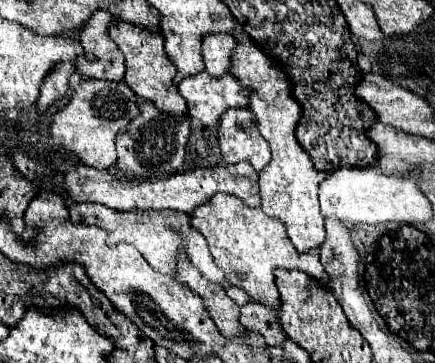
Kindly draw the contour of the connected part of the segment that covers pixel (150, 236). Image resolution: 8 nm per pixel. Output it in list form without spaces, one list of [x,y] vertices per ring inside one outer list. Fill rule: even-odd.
[[[69,204],[67,206],[71,222],[77,224],[93,224],[99,226],[103,230],[107,230],[109,234],[109,244],[119,244],[119,242],[127,242],[133,244],[143,258],[159,272],[167,274],[167,276],[175,276],[175,260],[179,250],[183,250],[189,260],[199,268],[199,272],[215,284],[227,286],[227,280],[223,276],[223,272],[213,264],[213,258],[209,254],[209,246],[203,238],[201,232],[197,232],[195,228],[191,228],[189,224],[189,214],[185,212],[173,212],[173,210],[131,210],[131,212],[117,212],[111,210],[103,204]]]

